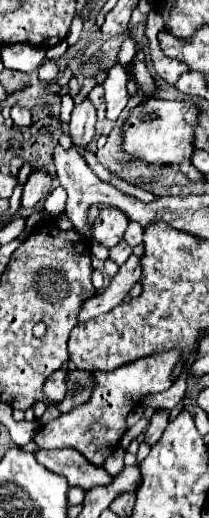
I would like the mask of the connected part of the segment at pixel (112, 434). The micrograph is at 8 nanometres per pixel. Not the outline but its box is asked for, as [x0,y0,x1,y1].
[34,355,172,465]

